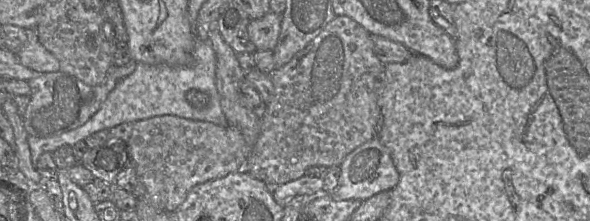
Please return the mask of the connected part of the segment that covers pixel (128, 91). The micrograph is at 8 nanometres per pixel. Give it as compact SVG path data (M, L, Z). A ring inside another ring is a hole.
M195 38L193 61L188 66L150 65L137 62L135 71L117 82L99 110L84 125L48 138L28 136L27 142L32 165L37 170L37 161L41 154L53 153L64 145L72 147L78 141L85 141L88 136L101 130L109 130L124 123L133 124L140 120L163 115L207 121L223 127L229 126L221 109L220 95L216 88L216 58L209 41ZM190 89L208 94L207 104L204 107L195 108L186 100L186 93Z

